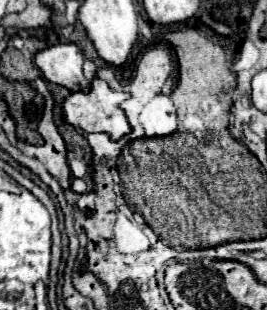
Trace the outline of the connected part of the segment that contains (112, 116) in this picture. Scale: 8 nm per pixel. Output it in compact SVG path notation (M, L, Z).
M96 77L96 79L92 79L90 93L72 93L72 95L66 97L66 101L64 101L64 119L70 125L74 125L76 129L82 129L86 133L102 131L102 133L108 133L112 137L112 141L118 141L118 139L122 139L124 135L128 135L132 131L124 111L120 107L120 103L128 97L130 97L130 93L112 91L106 81Z

